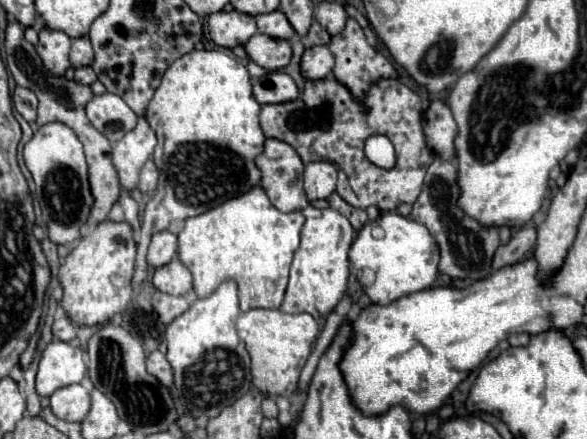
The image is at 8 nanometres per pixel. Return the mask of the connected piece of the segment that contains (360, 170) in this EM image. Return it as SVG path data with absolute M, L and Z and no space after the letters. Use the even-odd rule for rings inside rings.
M333 76L307 82L301 96L293 102L265 104L261 108L261 128L267 138L277 138L291 144L305 164L315 160L327 160L337 164L349 180L357 208L377 206L381 212L393 212L399 204L413 204L421 192L427 168L433 162L433 154L425 144L423 134L423 110L421 98L399 80L381 80L371 92L383 92L383 102L375 100L369 112L363 112L361 104L339 84ZM371 134L385 134L397 152L397 166L383 170L371 164L363 154L363 144Z

